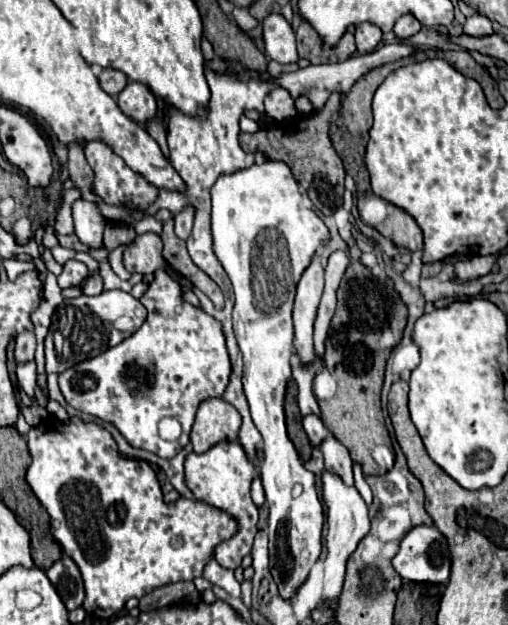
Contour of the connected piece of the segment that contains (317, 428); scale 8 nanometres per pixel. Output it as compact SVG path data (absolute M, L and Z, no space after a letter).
M310 413L310 415L304 417L304 431L306 431L312 447L318 447L318 445L322 443L322 439L328 435L326 425L324 425L322 419L320 419L318 415L314 415L314 413Z

